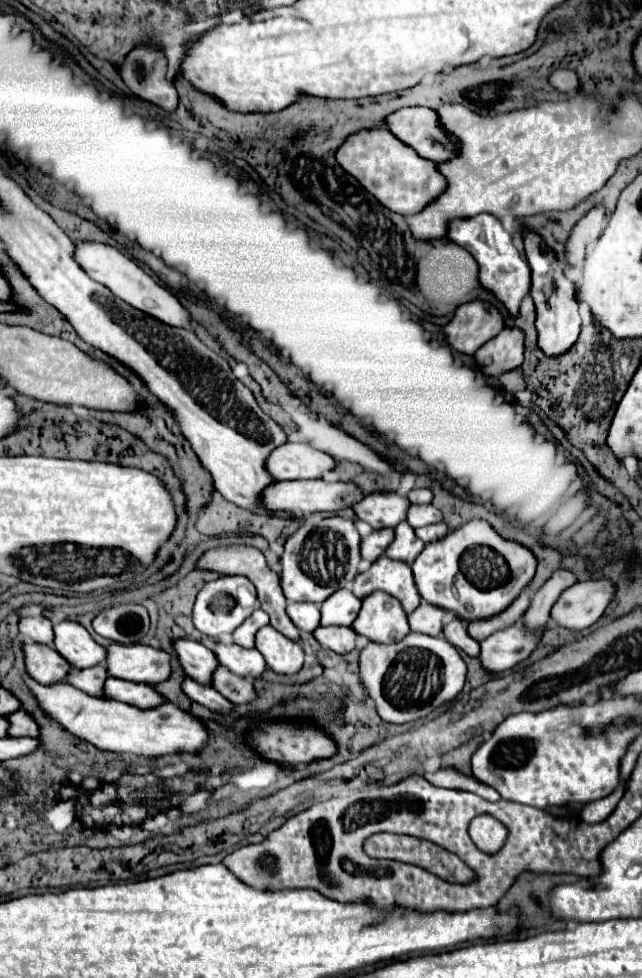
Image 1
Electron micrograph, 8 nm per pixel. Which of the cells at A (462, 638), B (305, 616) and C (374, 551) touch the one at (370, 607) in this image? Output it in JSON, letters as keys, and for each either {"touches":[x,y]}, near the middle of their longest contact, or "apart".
{"A":"apart","B":"apart","C":"apart"}

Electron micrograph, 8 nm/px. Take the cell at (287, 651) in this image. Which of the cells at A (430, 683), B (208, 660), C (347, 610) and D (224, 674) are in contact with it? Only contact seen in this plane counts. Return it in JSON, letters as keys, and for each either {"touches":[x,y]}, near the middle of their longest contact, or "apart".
{"A":"apart","B":"apart","C":"apart","D":"apart"}

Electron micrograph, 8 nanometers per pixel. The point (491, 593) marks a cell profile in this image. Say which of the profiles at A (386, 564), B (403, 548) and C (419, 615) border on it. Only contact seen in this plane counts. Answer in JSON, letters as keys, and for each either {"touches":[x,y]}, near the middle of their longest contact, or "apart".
{"A":{"touches":[415,584]},"B":{"touches":[418,554]},"C":{"touches":[435,605]}}

